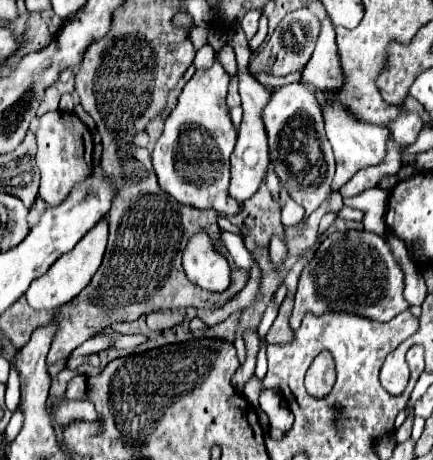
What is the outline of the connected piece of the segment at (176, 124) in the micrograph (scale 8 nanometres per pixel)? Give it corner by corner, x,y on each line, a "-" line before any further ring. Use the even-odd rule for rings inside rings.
226,30
208,32
208,44
214,48
214,64
208,70
196,70
196,74
192,76
192,78
208,78
208,112
202,114
200,102
196,98
186,98
182,94
178,98
174,112
164,122
164,132
158,138
156,148
152,152
152,164
158,176
160,188
166,194
170,194
176,202
198,210
212,208
218,214
234,216
242,212
242,202
234,200
228,194
228,184
230,184
228,158
234,150
238,132
232,126
228,106
226,106
230,76
224,72
222,64
218,62
218,54
226,46
226,34
228,34

